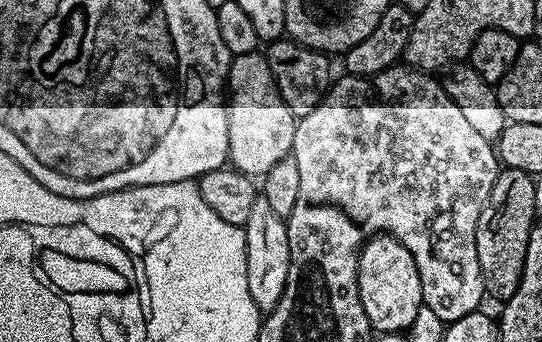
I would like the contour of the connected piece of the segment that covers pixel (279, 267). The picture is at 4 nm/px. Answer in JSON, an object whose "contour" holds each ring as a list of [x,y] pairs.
{"contour":[[[258,198],[255,206],[251,206],[251,215],[243,225],[245,230],[245,253],[247,254],[247,290],[251,290],[251,302],[263,314],[273,311],[283,294],[283,286],[287,286],[287,270],[291,270],[291,246],[289,245],[289,226],[286,217],[275,214],[266,200]]]}

